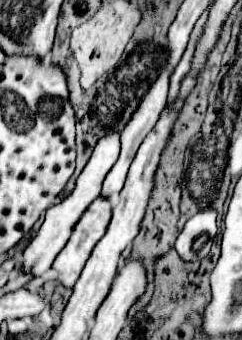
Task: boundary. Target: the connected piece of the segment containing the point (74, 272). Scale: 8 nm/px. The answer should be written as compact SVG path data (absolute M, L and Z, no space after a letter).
M96 198L76 222L68 244L62 248L58 258L54 260L52 268L58 272L58 282L64 288L72 288L90 258L90 250L98 244L98 238L106 232L106 222L110 222L110 200Z

